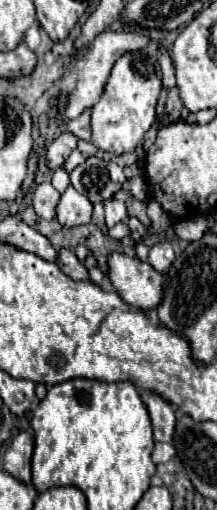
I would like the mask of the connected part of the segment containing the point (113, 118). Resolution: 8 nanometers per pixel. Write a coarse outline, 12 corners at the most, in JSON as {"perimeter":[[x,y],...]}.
{"perimeter":[[126,52],[92,108],[92,144],[132,152],[156,118],[162,70]]}

